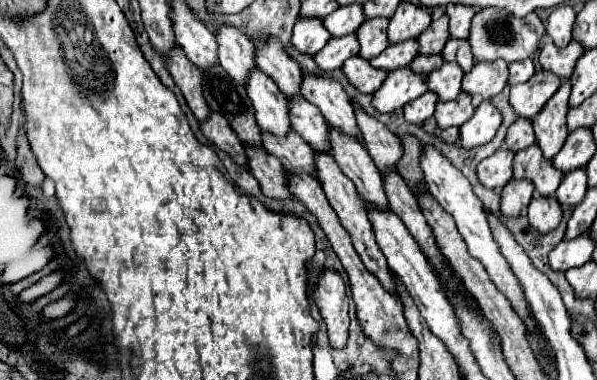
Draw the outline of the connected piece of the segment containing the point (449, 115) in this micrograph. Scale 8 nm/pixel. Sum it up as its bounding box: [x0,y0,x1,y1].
[434,92,474,128]

